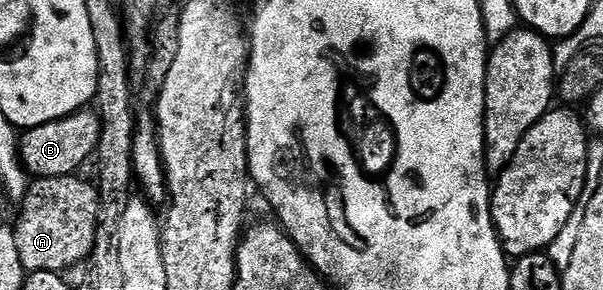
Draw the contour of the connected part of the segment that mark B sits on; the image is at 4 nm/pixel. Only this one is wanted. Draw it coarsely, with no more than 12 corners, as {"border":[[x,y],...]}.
{"border":[[98,110],[26,128],[17,159],[35,179],[92,162]]}

